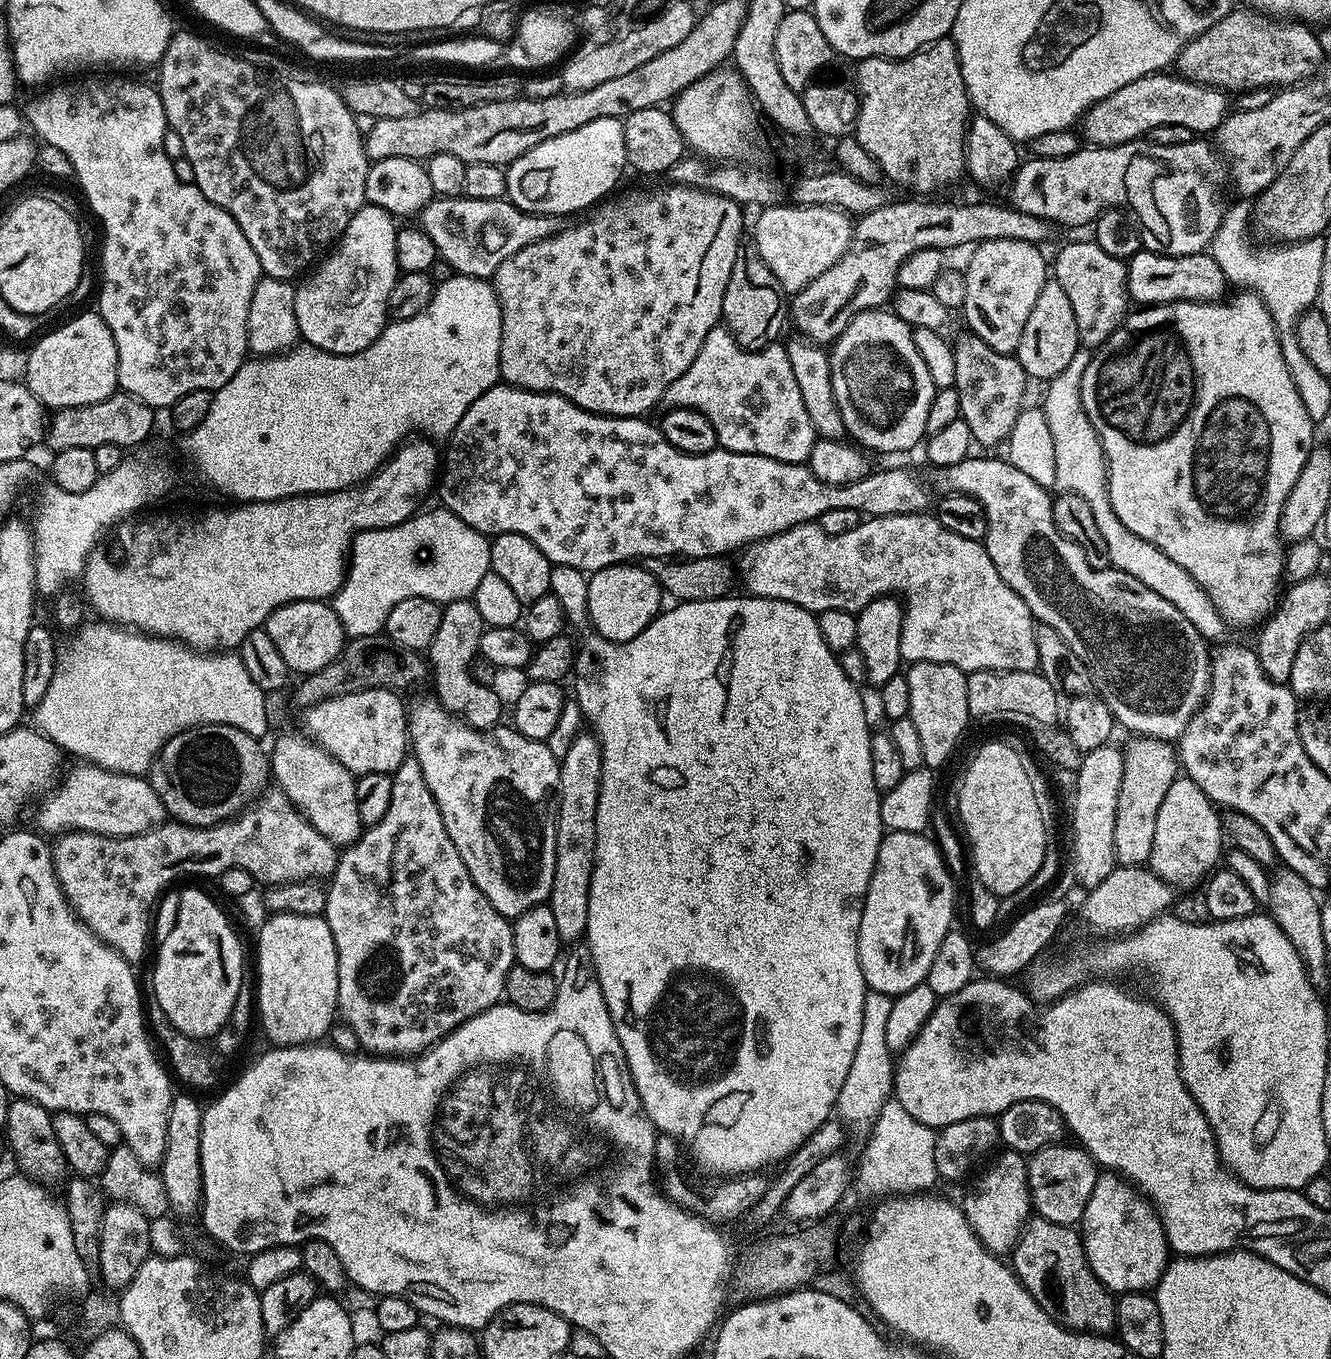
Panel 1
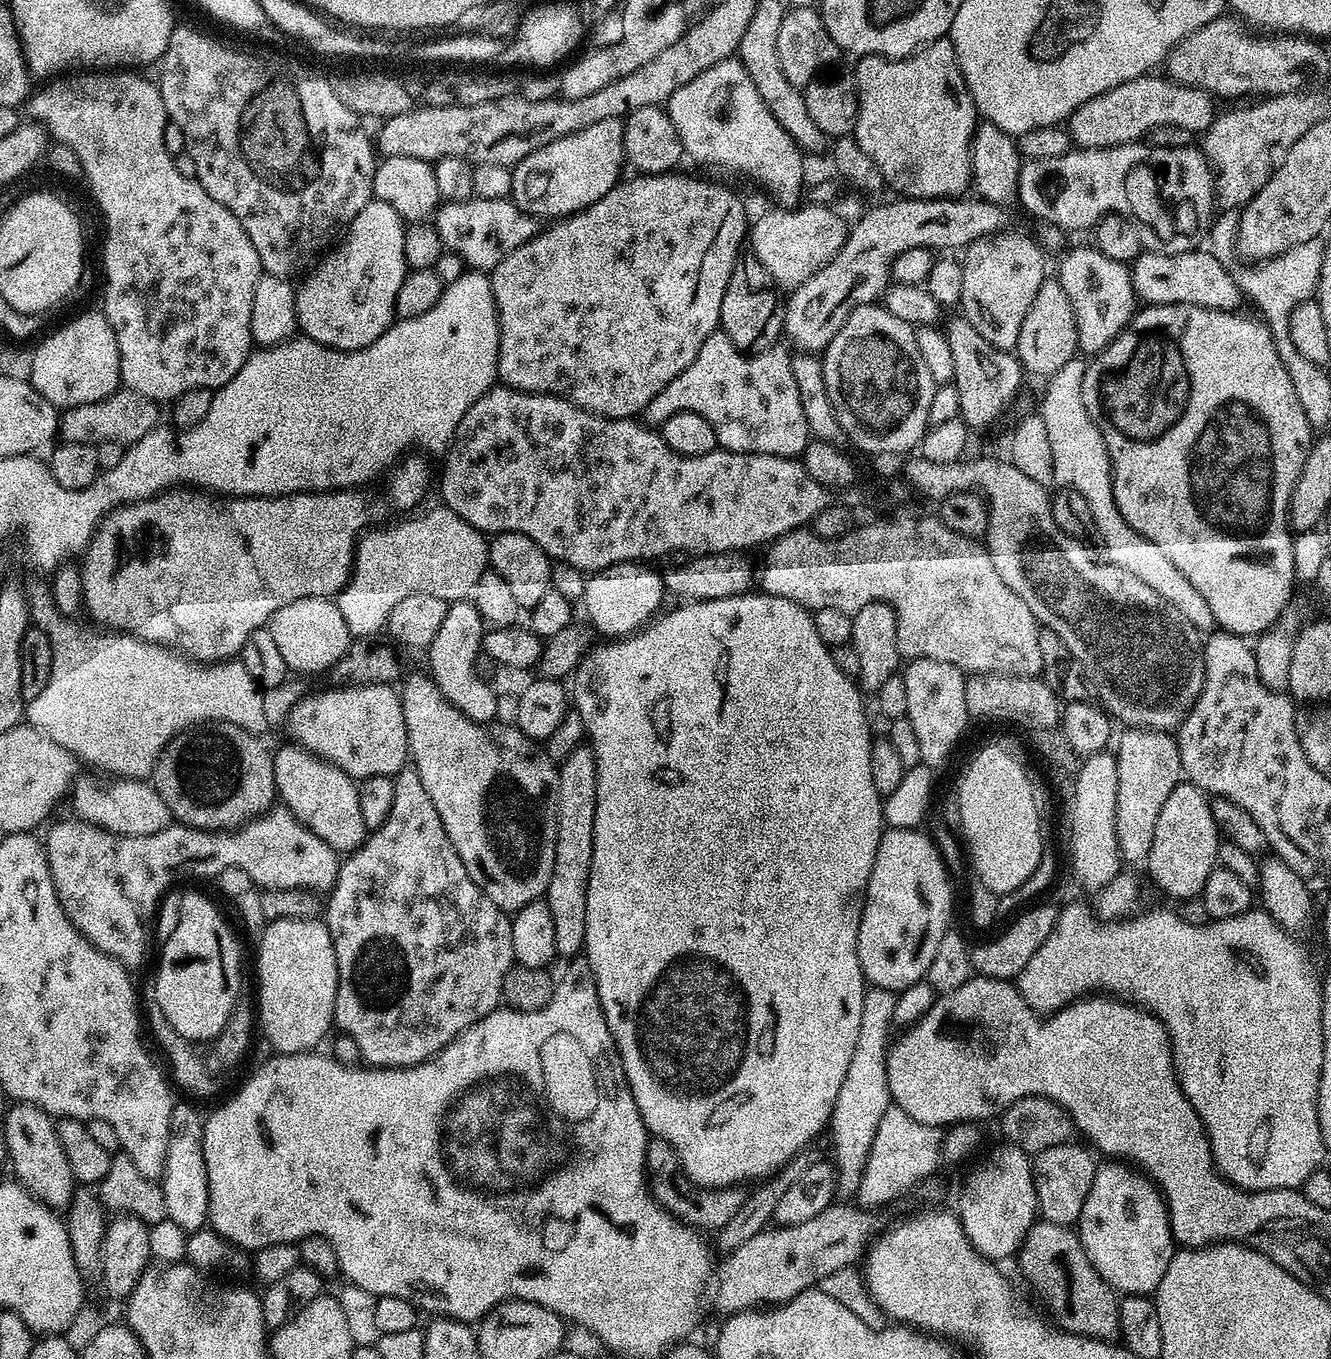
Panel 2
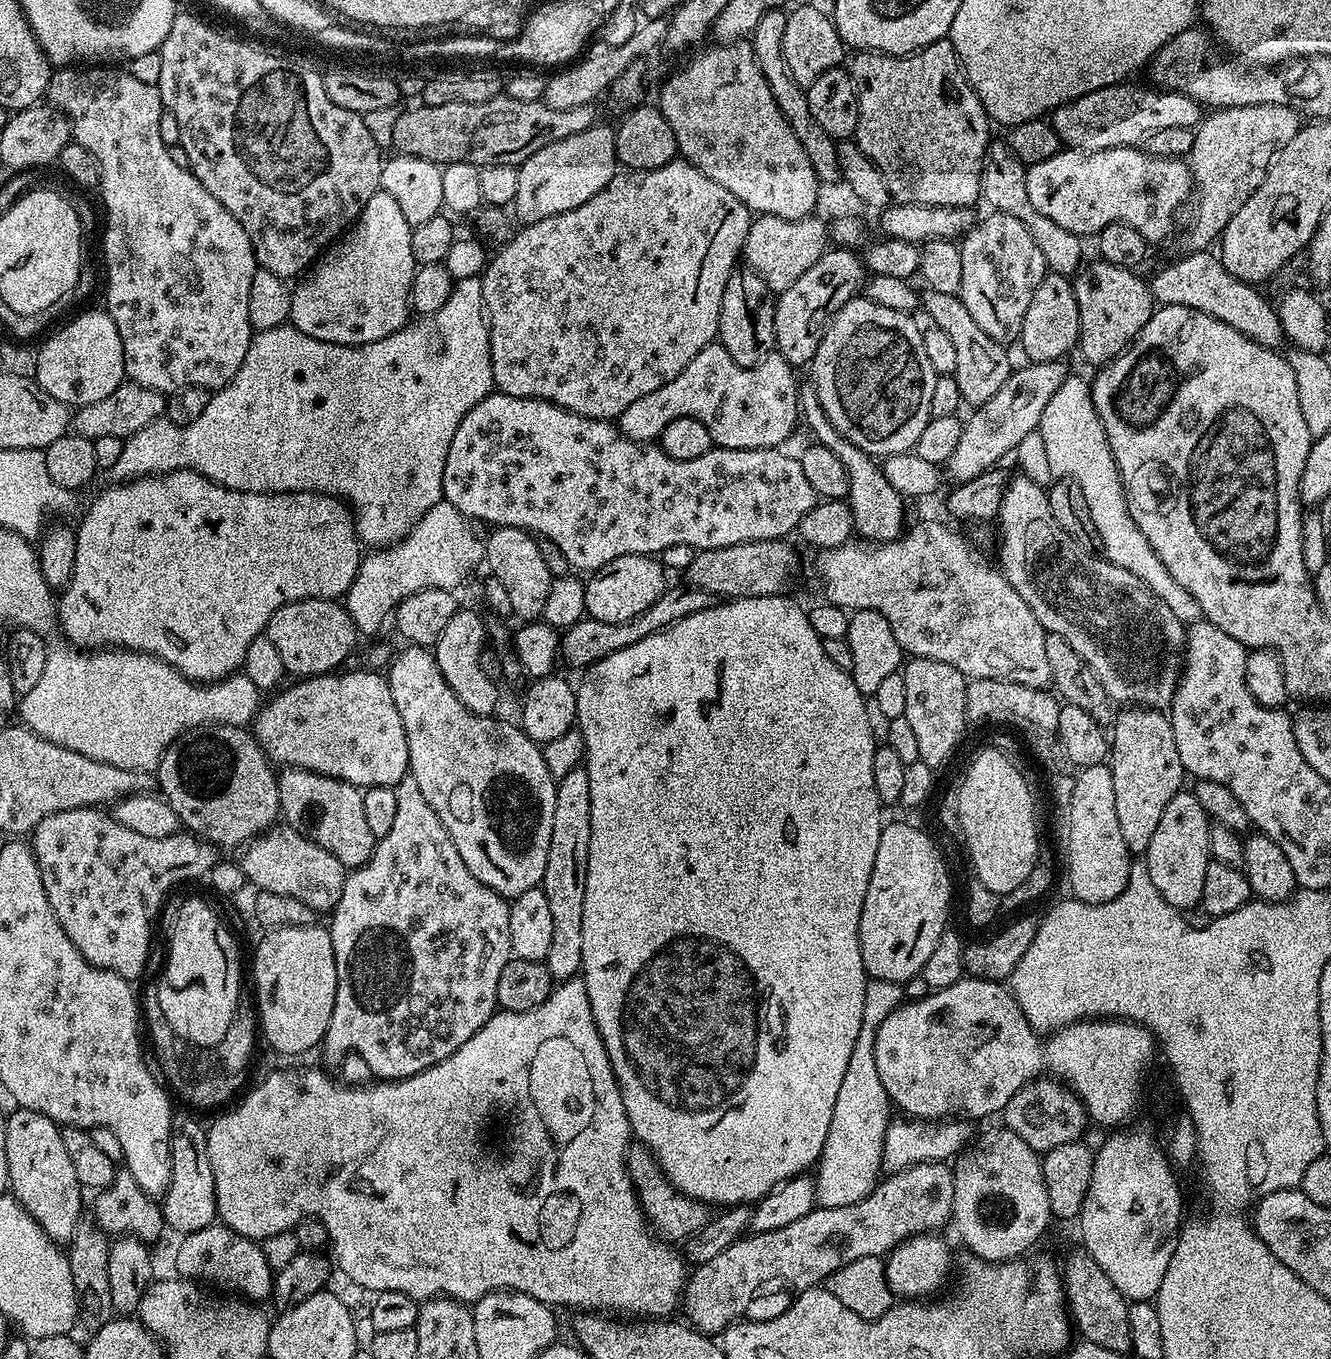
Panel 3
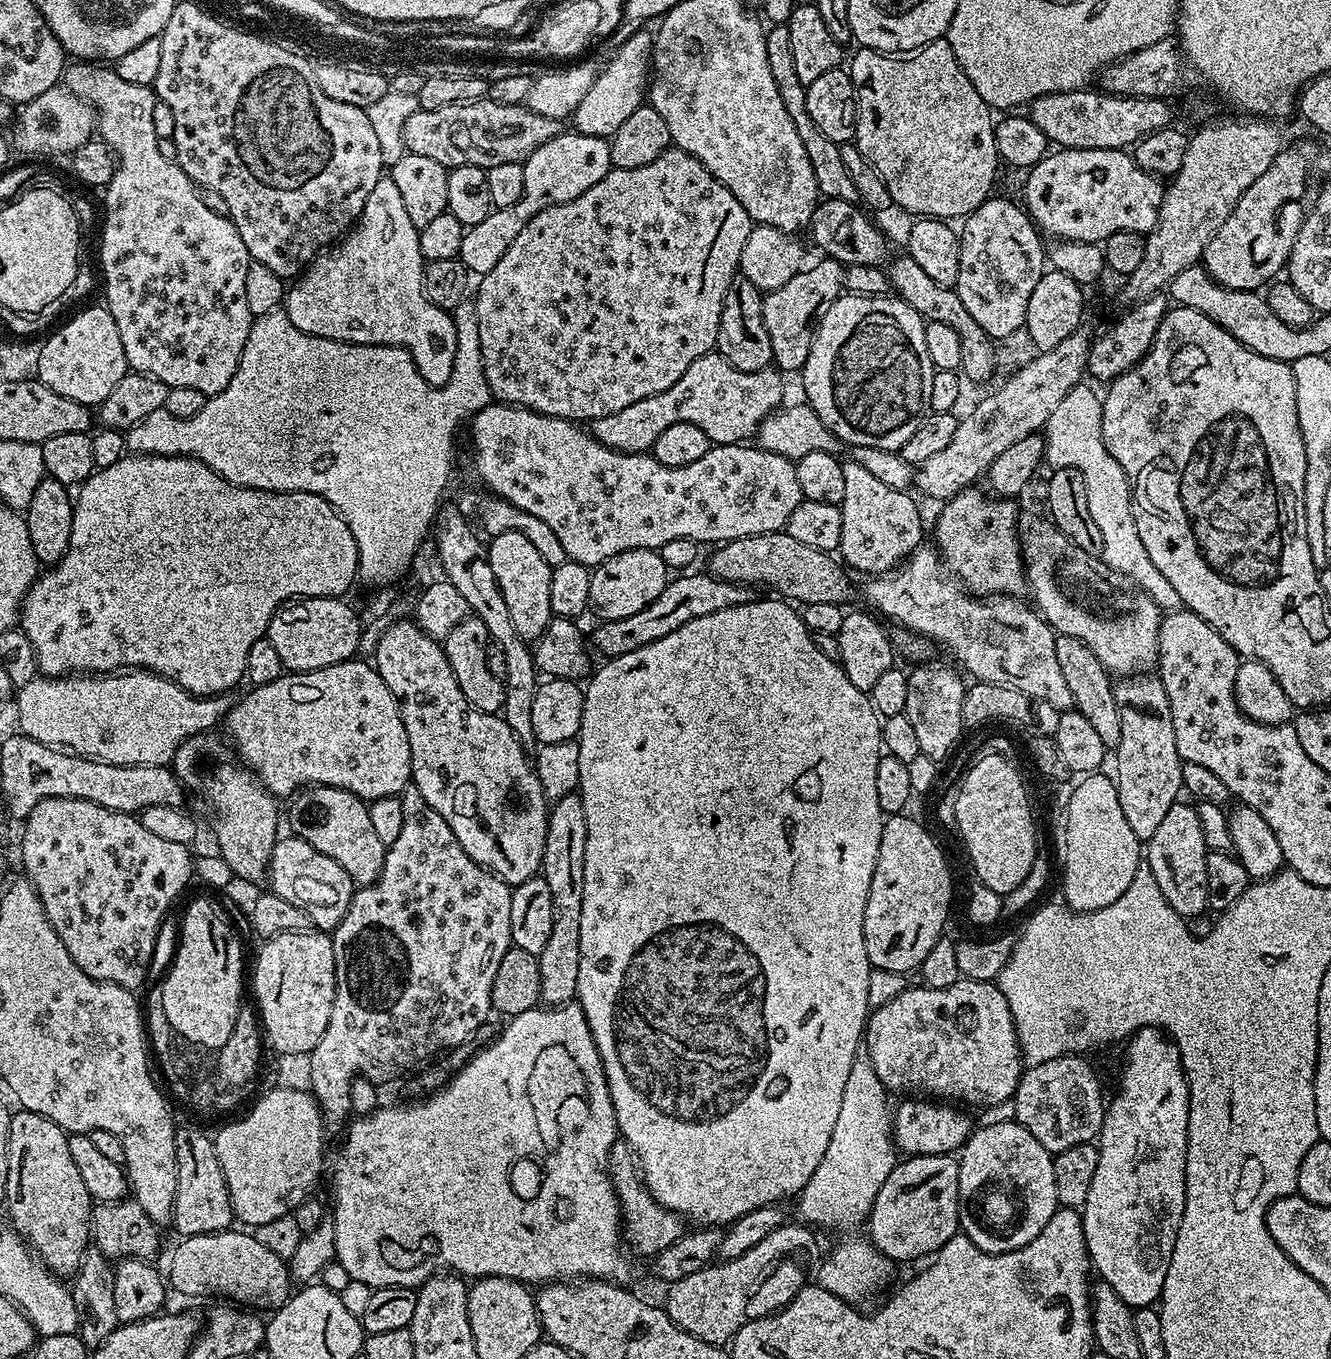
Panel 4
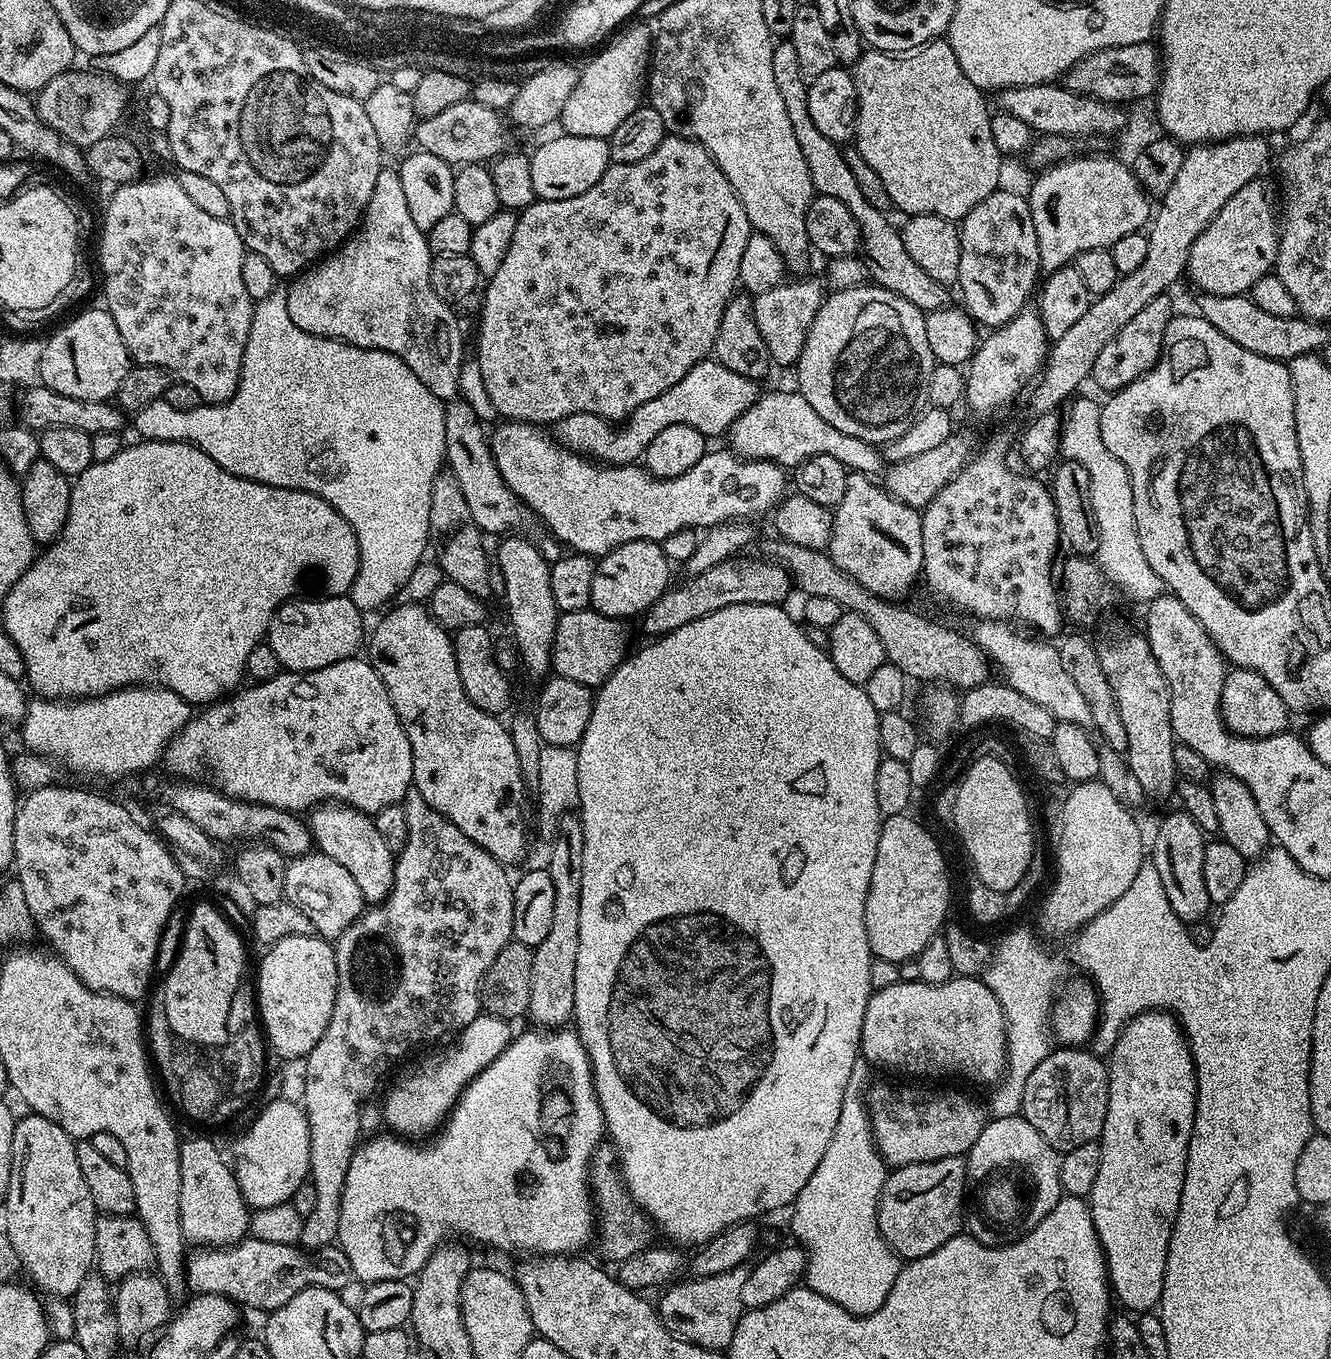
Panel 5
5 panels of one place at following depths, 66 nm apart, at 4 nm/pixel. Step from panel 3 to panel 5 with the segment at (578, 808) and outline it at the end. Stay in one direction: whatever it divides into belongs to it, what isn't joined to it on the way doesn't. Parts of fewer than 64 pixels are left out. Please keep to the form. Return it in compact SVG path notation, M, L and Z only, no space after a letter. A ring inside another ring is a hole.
M569 814L562 817L560 825L556 831L556 835L551 837L550 844L552 844L552 853L548 856L546 861L546 867L550 874L550 882L554 882L554 918L550 925L550 934L546 934L544 939L538 947L536 947L532 953L532 973L530 974L530 1002L528 1003L528 1011L526 1013L527 1019L532 1019L533 1025L539 1026L544 1030L556 1030L564 1024L573 1019L572 1011L574 1010L574 966L578 962L578 914L580 913L580 907L582 906L582 846L584 845L584 835L582 834L582 826L580 825L579 815Z

